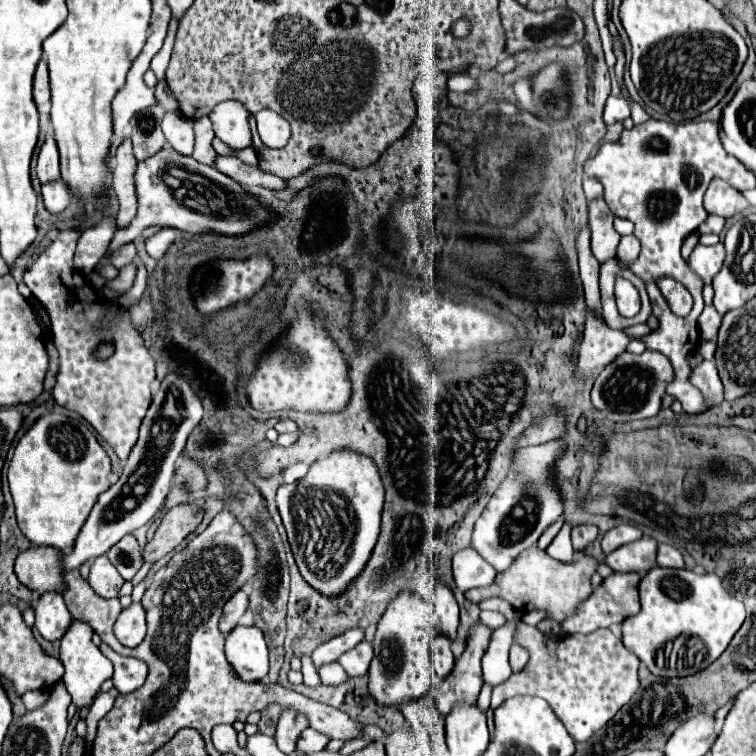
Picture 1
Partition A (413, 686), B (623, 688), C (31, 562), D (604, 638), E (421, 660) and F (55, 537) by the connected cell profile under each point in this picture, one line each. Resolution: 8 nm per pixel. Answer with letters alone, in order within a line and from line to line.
A E
B D
C
F

